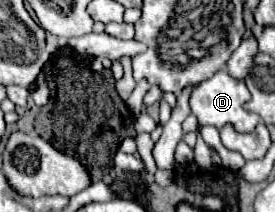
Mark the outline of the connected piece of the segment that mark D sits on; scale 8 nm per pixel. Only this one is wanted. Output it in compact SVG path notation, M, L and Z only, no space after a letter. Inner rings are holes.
M221 70L213 78L203 80L199 86L195 86L195 90L191 92L191 112L197 116L199 126L215 126L217 130L221 130L231 124L237 132L253 132L257 126L257 116L243 108L249 98L251 96L245 82L237 82L227 74L227 70Z

